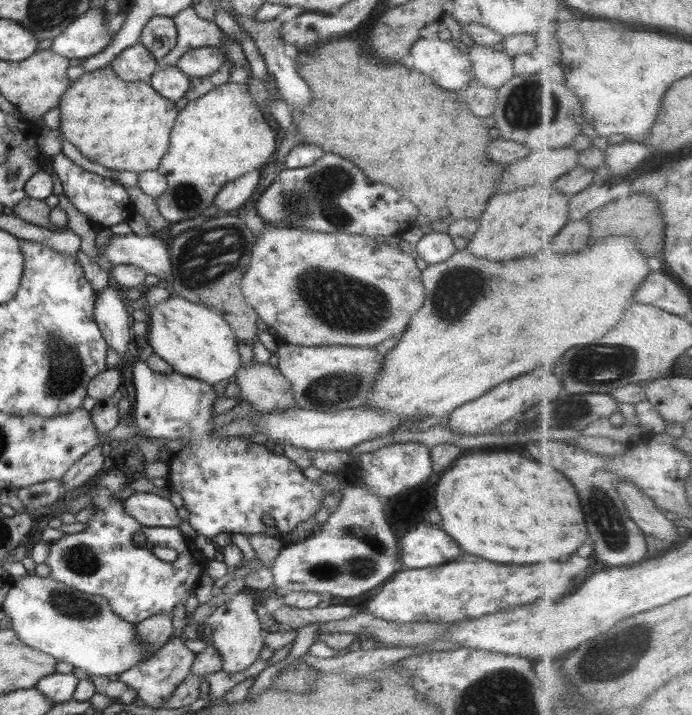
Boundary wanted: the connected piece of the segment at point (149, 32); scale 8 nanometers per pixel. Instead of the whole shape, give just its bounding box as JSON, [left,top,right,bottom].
[140,14,177,62]

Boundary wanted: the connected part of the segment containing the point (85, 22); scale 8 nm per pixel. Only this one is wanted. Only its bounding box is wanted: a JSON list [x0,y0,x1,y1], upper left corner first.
[51,8,114,62]

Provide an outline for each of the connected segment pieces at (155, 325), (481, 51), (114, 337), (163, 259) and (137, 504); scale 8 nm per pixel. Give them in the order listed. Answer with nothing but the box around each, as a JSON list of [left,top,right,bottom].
[[148,296,242,386],[466,45,515,88],[94,283,134,358],[104,234,172,282],[122,493,182,527]]

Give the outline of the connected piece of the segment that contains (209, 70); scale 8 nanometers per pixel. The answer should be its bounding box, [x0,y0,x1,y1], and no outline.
[175,46,225,78]

